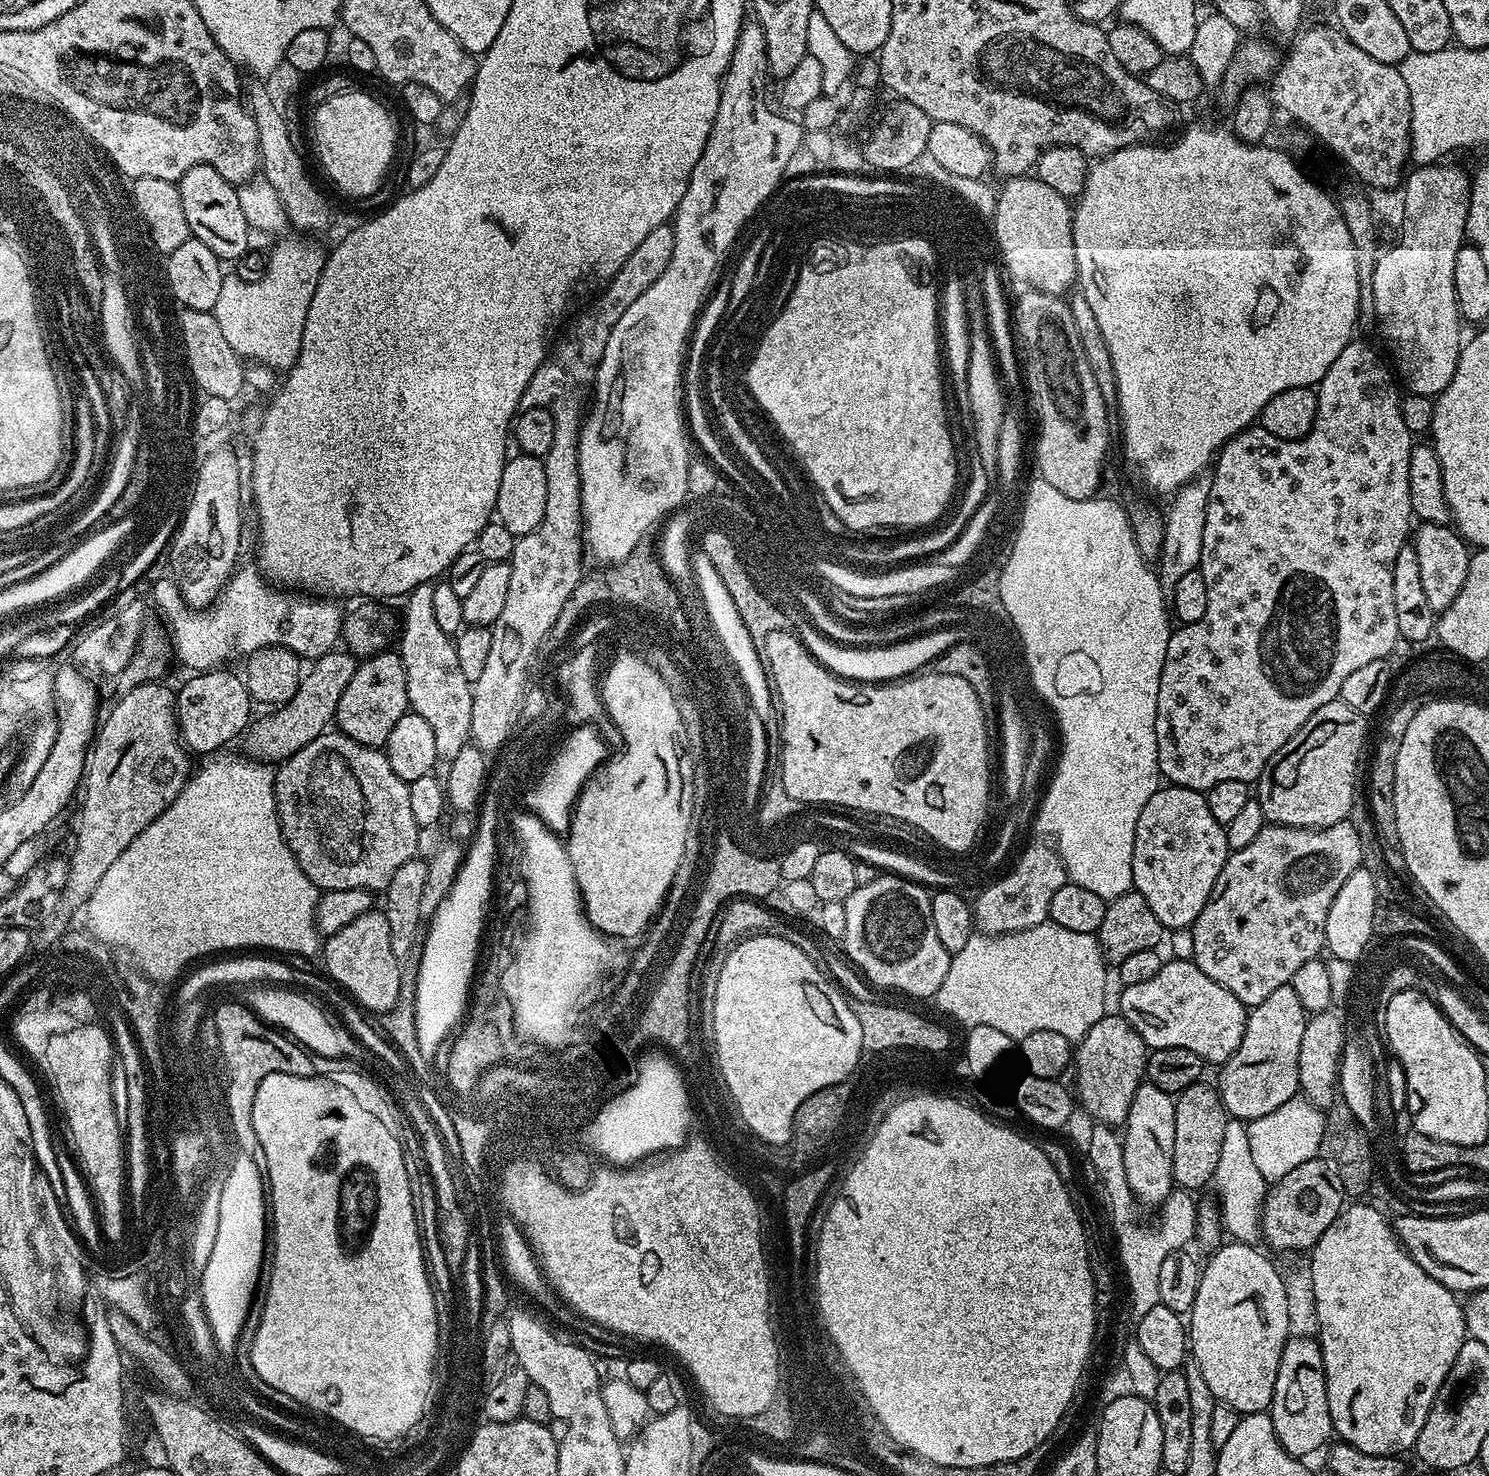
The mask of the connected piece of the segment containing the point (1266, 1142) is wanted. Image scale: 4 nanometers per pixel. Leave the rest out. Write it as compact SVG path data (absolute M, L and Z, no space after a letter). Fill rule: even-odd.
M1294 1098L1274 1114L1266 1114L1257 1120L1247 1121L1251 1157L1258 1166L1262 1178L1275 1182L1290 1174L1290 1170L1302 1166L1302 1162L1310 1162L1320 1155L1320 1143L1324 1137L1325 1113L1303 1098Z

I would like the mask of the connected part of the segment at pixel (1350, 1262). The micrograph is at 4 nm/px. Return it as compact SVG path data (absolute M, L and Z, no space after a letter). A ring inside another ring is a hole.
M1352 1202L1341 1211L1338 1218L1330 1226L1326 1226L1326 1234L1318 1238L1318 1242L1310 1250L1310 1267L1312 1272L1314 1302L1317 1306L1317 1326L1319 1328L1318 1343L1322 1350L1322 1362L1326 1374L1326 1394L1328 1409L1332 1419L1332 1431L1343 1443L1362 1450L1362 1454L1382 1454L1383 1456L1400 1456L1404 1452L1411 1453L1418 1442L1418 1434L1422 1434L1422 1426L1430 1414L1433 1402L1439 1397L1440 1388L1450 1374L1454 1362L1458 1358L1458 1350L1462 1350L1466 1339L1464 1326L1464 1304L1457 1293L1450 1291L1442 1282L1430 1278L1414 1258L1396 1239L1395 1227L1376 1208L1364 1202Z

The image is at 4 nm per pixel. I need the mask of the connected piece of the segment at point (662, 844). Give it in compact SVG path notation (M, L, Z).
M624 652L609 666L608 673L602 676L604 685L601 683L598 688L599 695L602 697L602 708L608 711L609 718L616 723L616 728L620 731L619 739L626 744L626 750L624 755L616 752L603 765L604 777L596 774L584 785L571 815L571 828L566 833L566 839L572 843L572 866L583 905L587 906L590 915L596 924L602 926L602 930L611 932L636 933L640 929L640 924L644 924L644 920L652 916L652 908L660 904L660 896L664 896L664 888L668 888L668 880L672 880L676 860L680 860L680 848L684 848L684 828L688 828L688 780L684 780L684 768L688 768L688 764L680 760L680 748L676 748L676 740L680 740L680 716L676 716L676 708L672 708L672 696L668 696L668 688L664 688L657 665L645 660L632 652Z

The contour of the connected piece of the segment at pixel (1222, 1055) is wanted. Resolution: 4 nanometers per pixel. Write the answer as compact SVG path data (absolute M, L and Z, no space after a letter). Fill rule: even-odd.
M1191 959L1161 963L1158 974L1146 982L1125 984L1120 996L1119 1015L1138 1030L1149 1049L1194 1050L1205 1065L1225 1064L1242 1046L1249 1009L1226 986L1218 986Z

